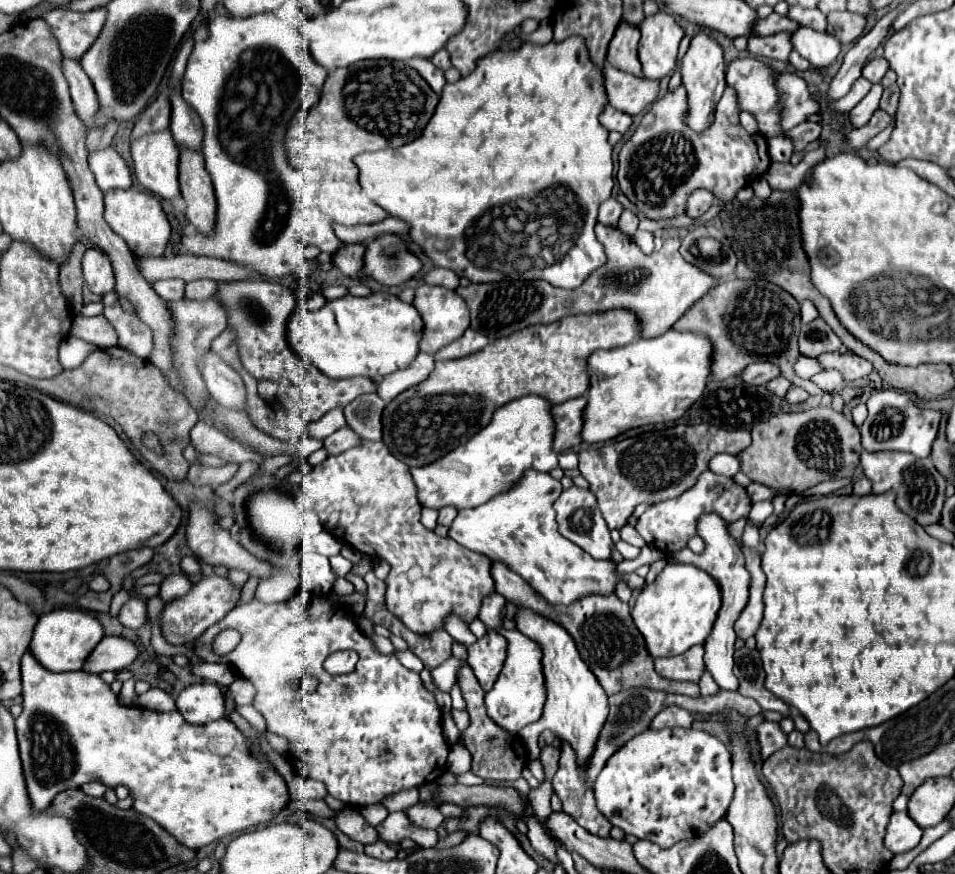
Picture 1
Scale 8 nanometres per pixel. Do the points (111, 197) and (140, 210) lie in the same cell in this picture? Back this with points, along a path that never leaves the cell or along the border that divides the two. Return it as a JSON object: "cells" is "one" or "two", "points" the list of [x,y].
{"cells":"one","points":[[125,204]]}

